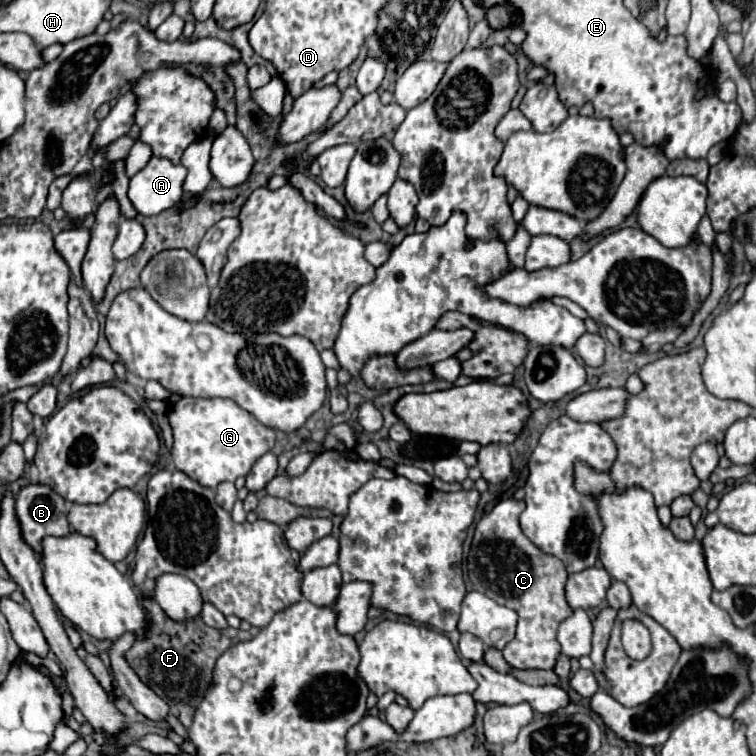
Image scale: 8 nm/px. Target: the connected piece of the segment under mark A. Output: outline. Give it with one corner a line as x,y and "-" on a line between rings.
152,157
148,165
130,179
128,197
140,215
158,215
182,199
186,167

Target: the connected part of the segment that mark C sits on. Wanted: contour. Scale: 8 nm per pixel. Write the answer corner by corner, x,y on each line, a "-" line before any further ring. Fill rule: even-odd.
502,499
478,521
468,553
468,579
476,591
518,613
516,637
504,647
504,659
516,669
554,669
560,657
556,641
558,621
564,621
572,613
564,597
568,571
558,557
540,551
522,533
518,517
524,507
524,501

